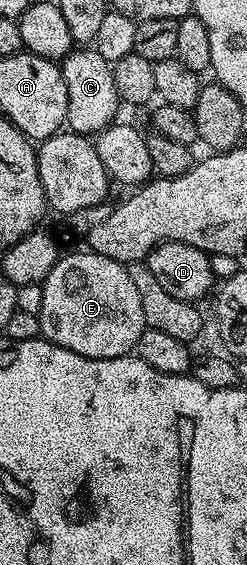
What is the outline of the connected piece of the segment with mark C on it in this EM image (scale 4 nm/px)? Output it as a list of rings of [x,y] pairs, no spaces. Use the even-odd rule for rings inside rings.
[[[84,45],[73,49],[59,64],[62,81],[66,81],[66,101],[68,102],[67,130],[74,135],[95,137],[100,131],[106,130],[111,123],[117,122],[116,115],[122,110],[118,97],[118,89],[114,89],[114,73],[112,64],[102,57],[91,46]]]

